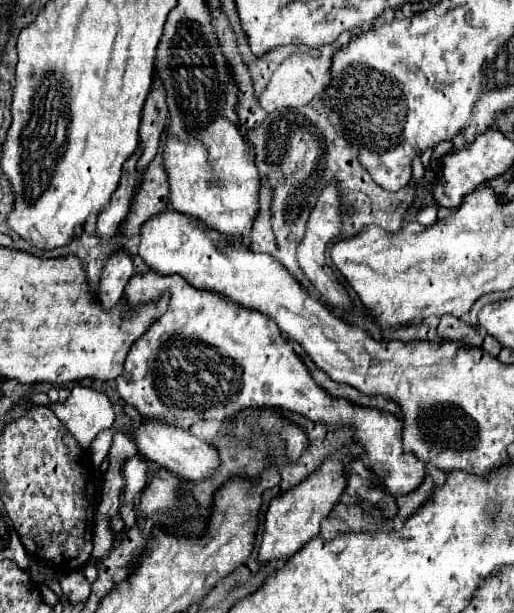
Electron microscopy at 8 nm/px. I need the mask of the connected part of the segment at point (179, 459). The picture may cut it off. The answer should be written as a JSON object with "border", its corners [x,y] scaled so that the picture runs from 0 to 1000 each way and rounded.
{"border":[[[280,684],[276,693],[265,693],[253,706],[257,706],[261,719],[268,723],[268,739],[276,746],[307,755],[311,762],[327,765],[354,785],[397,785],[428,768],[424,736],[412,726],[405,726],[401,719],[381,716],[366,700],[346,700],[346,697],[315,690],[307,684],[296,684],[296,687]]]}

